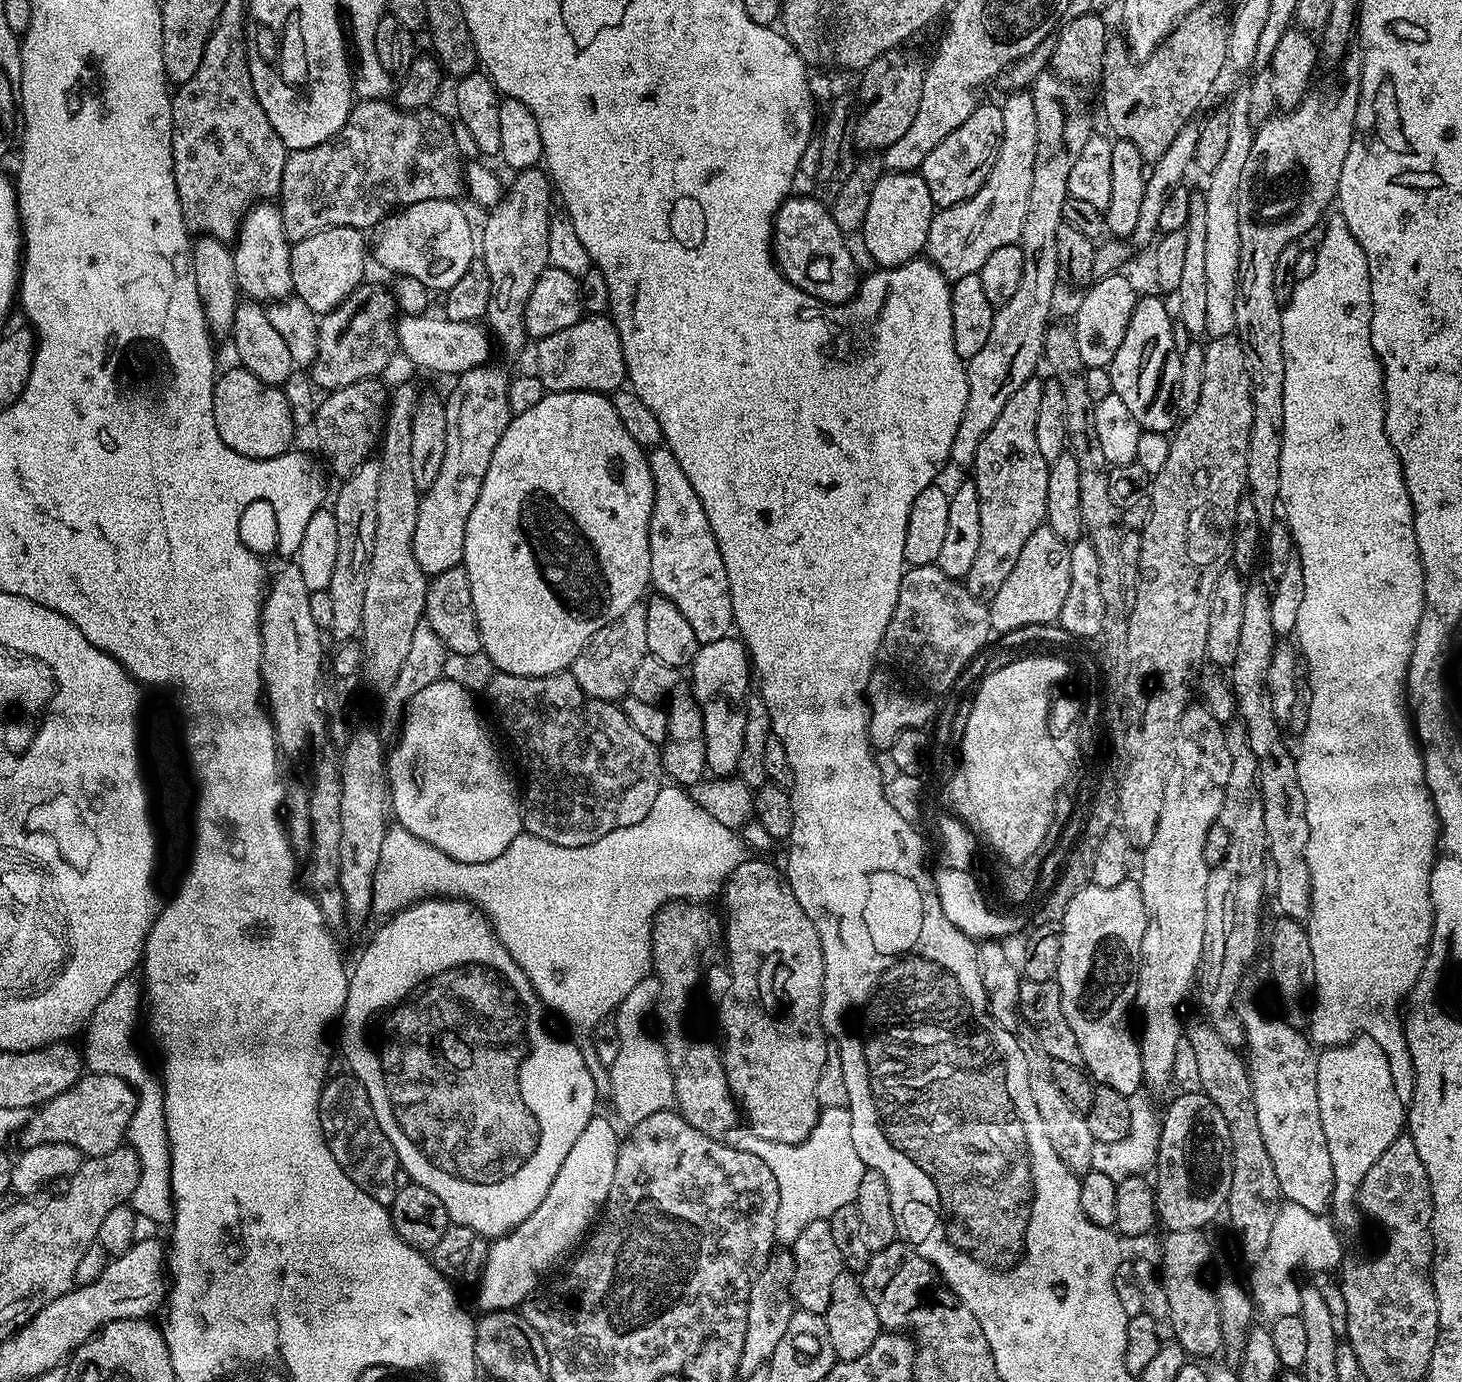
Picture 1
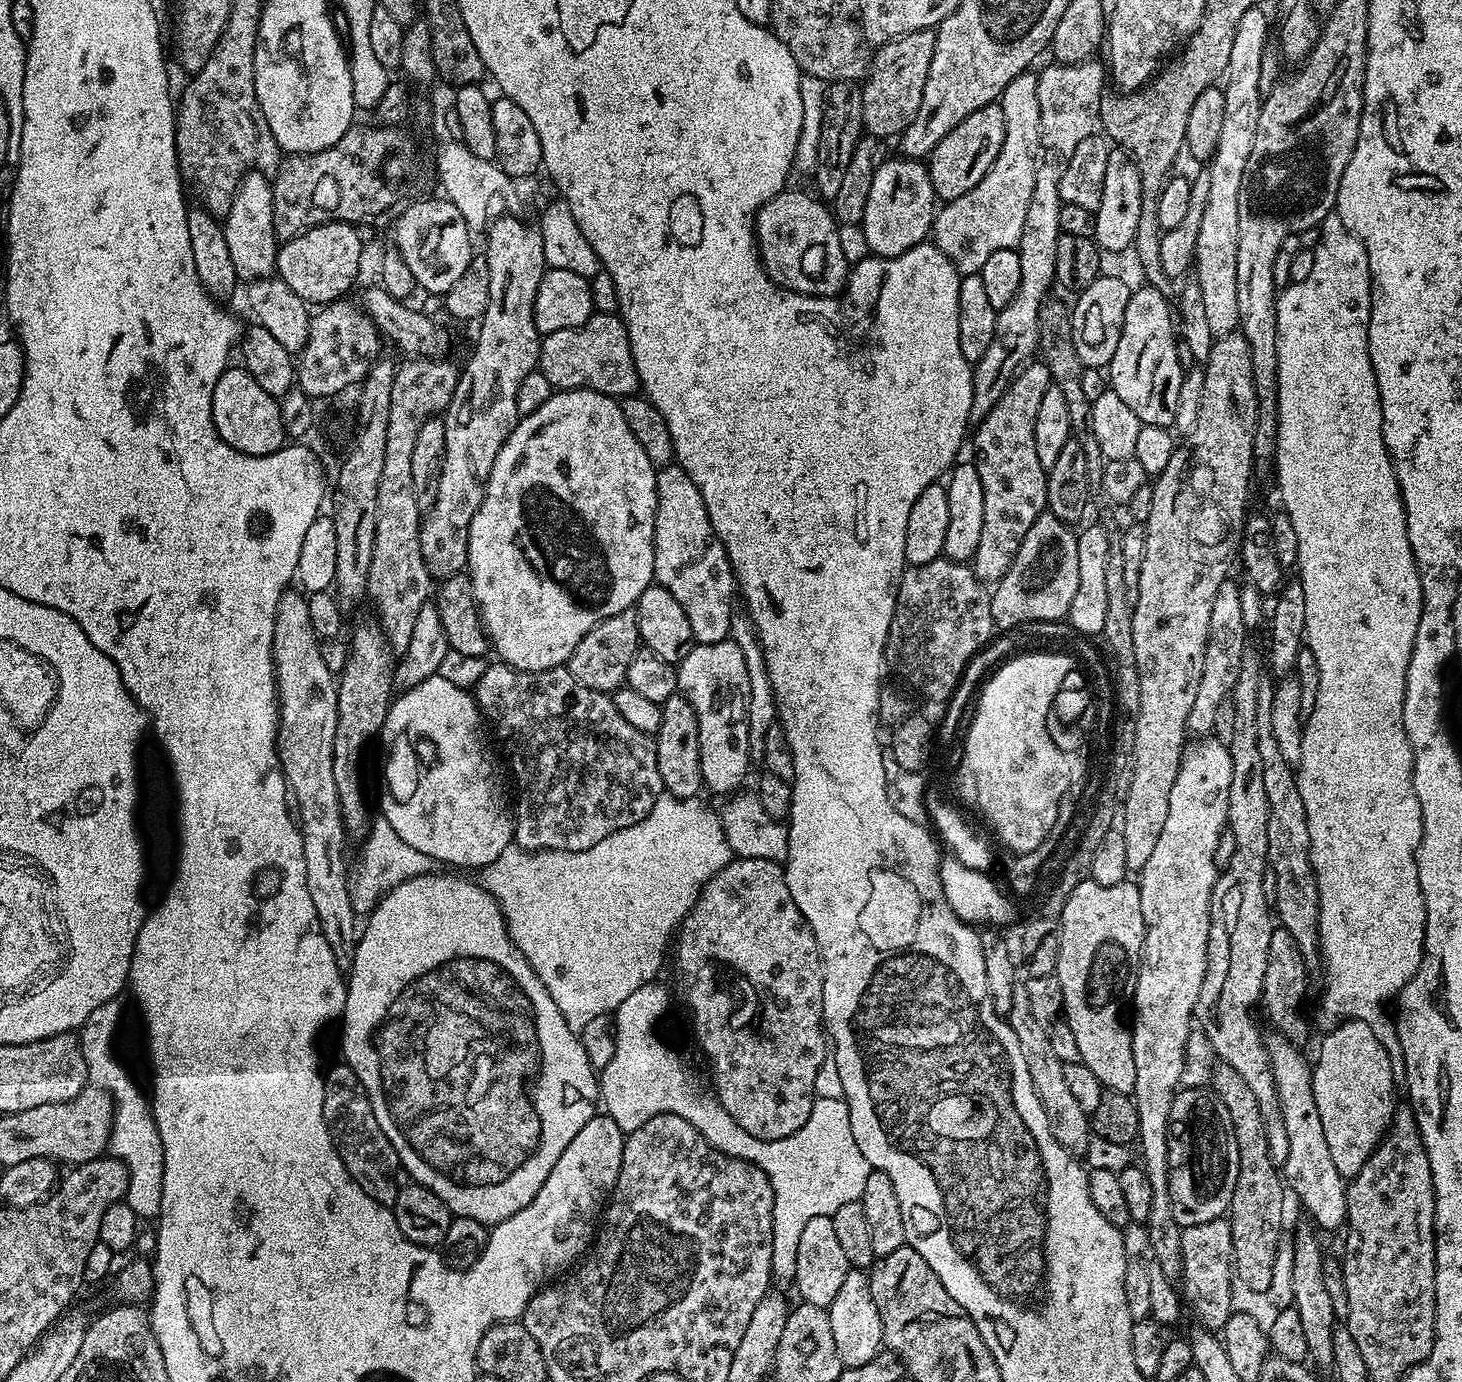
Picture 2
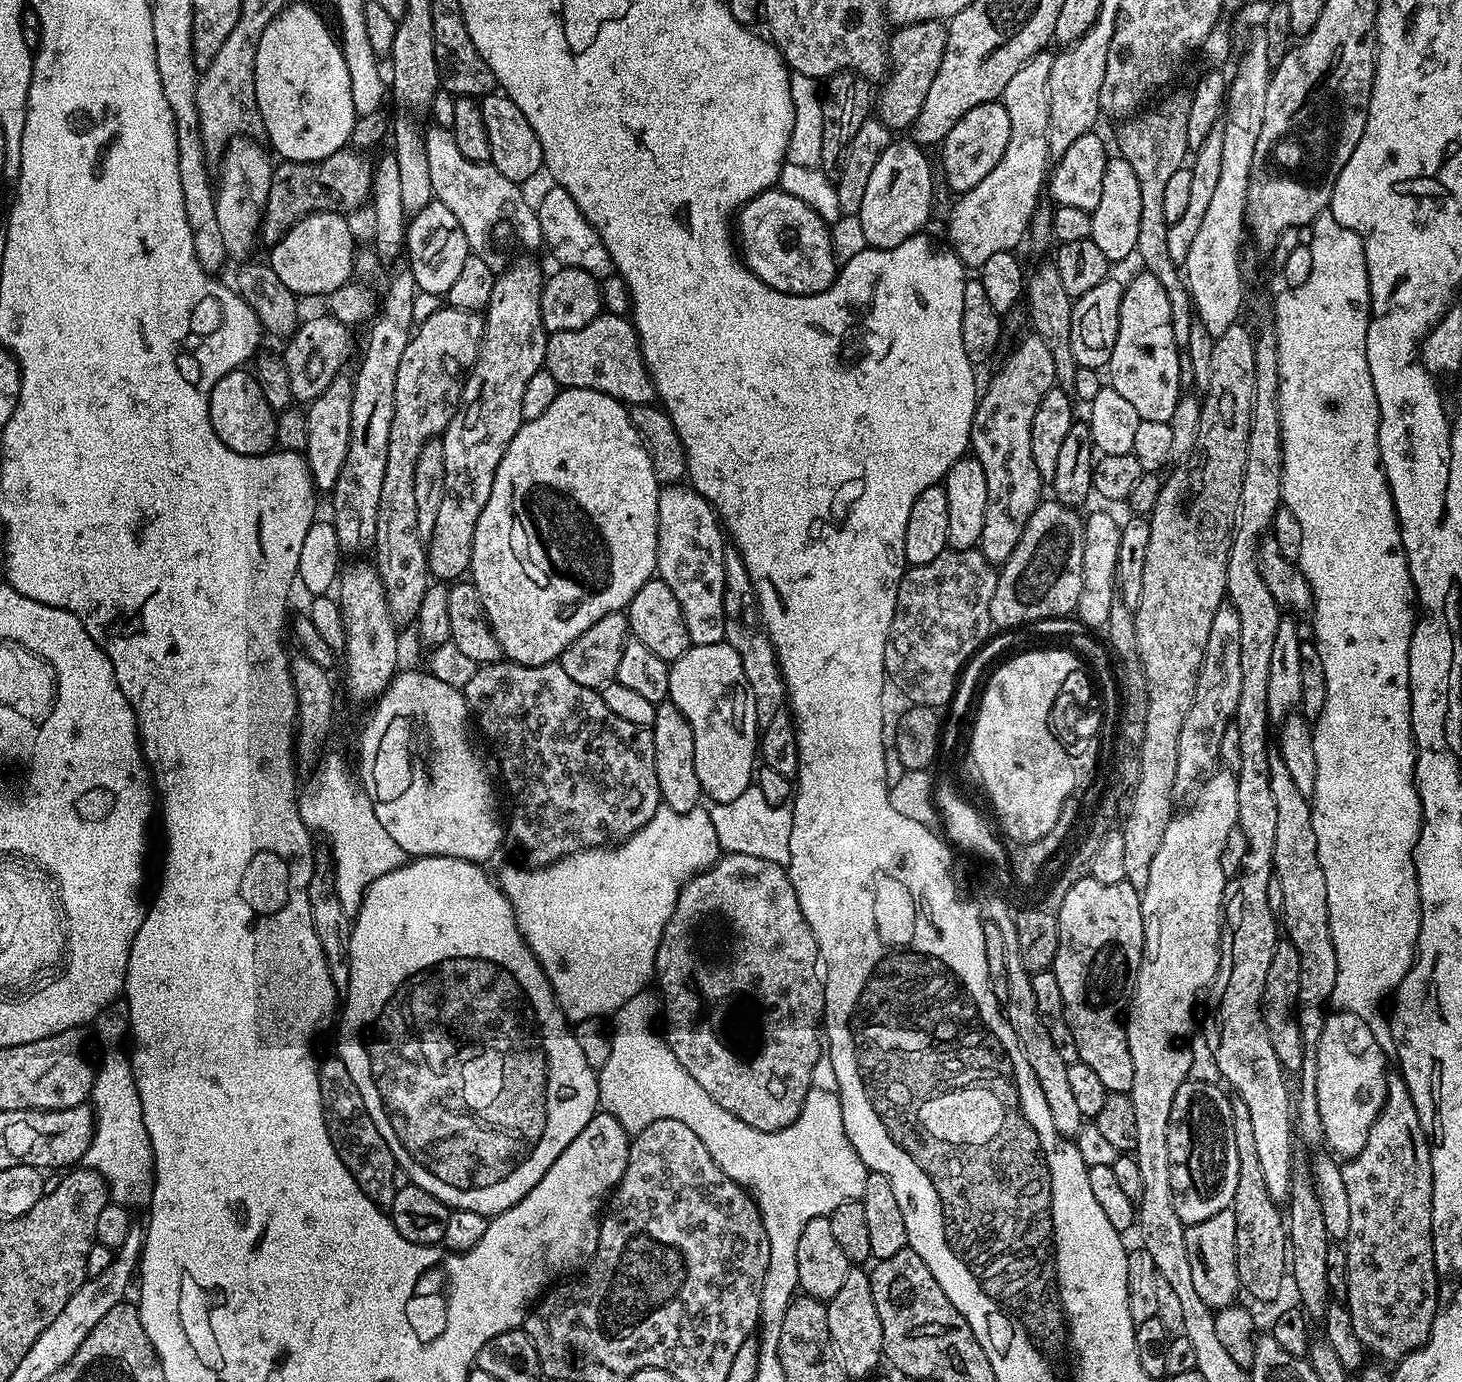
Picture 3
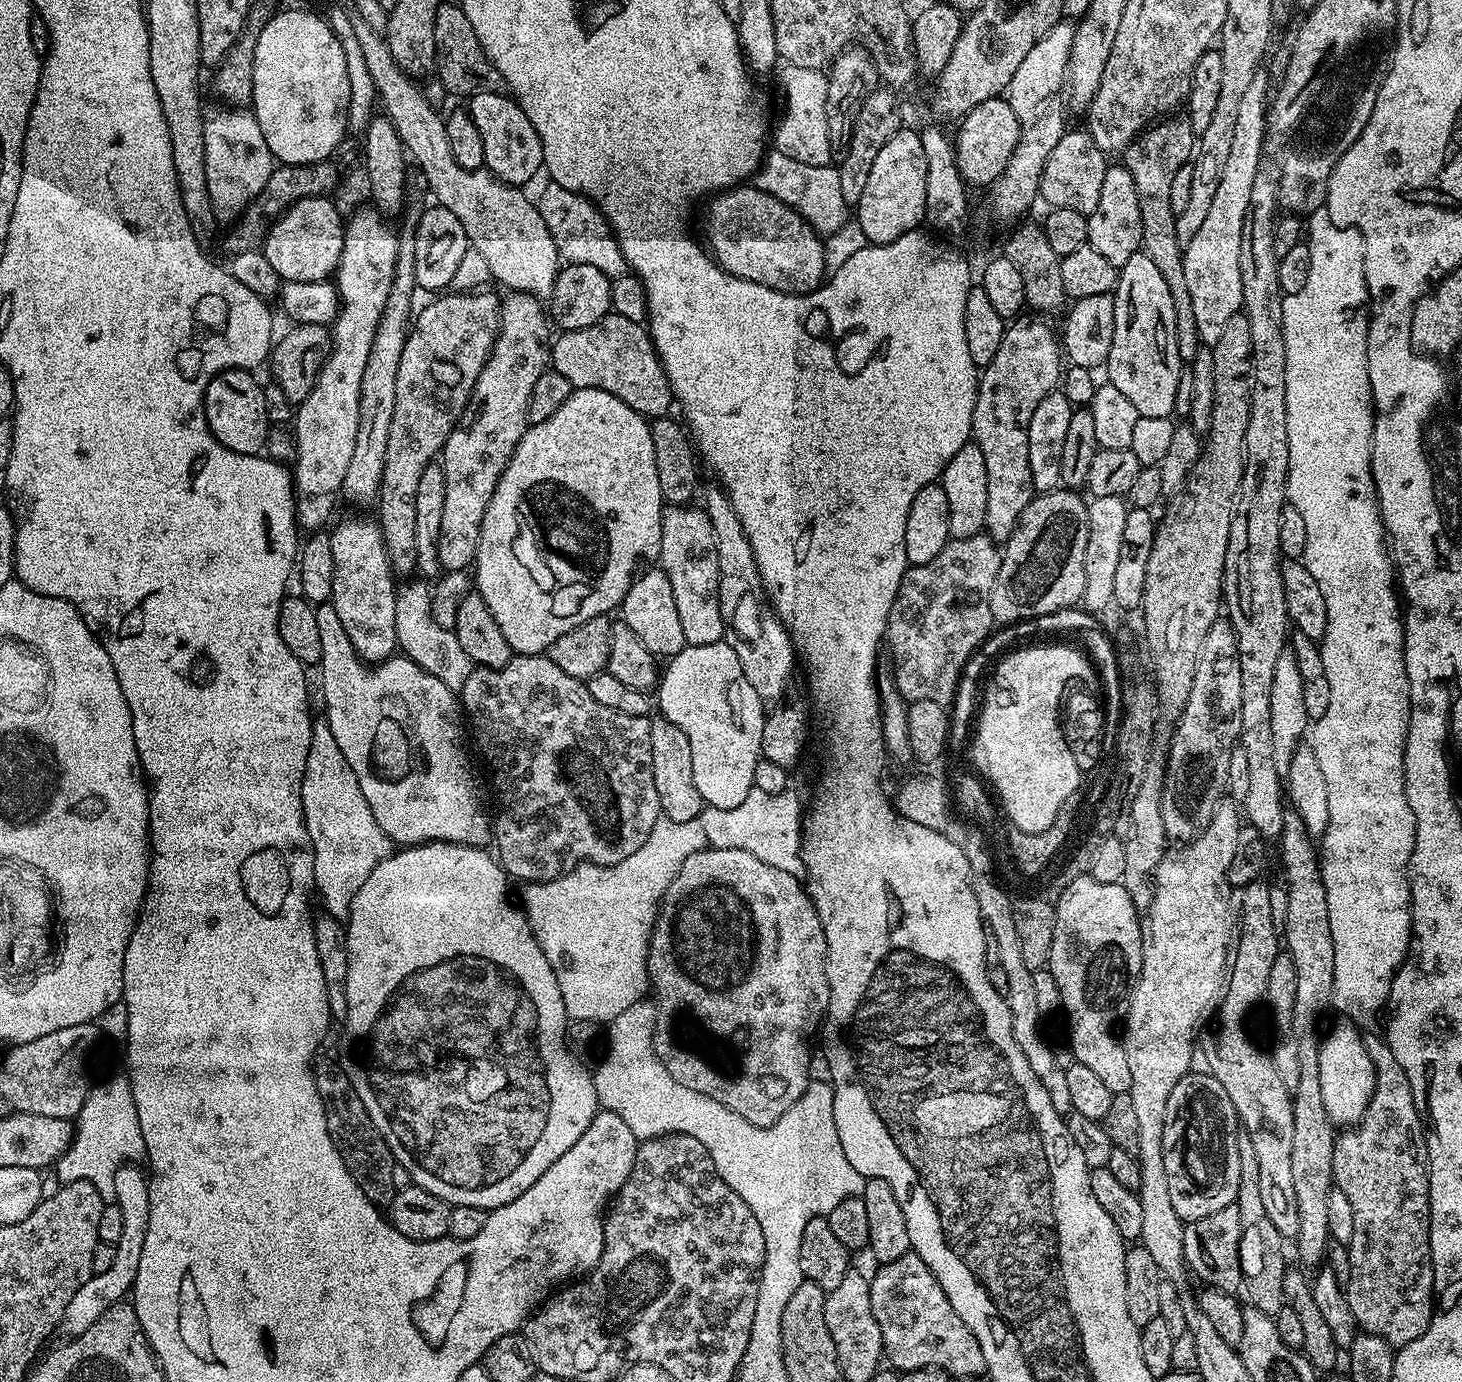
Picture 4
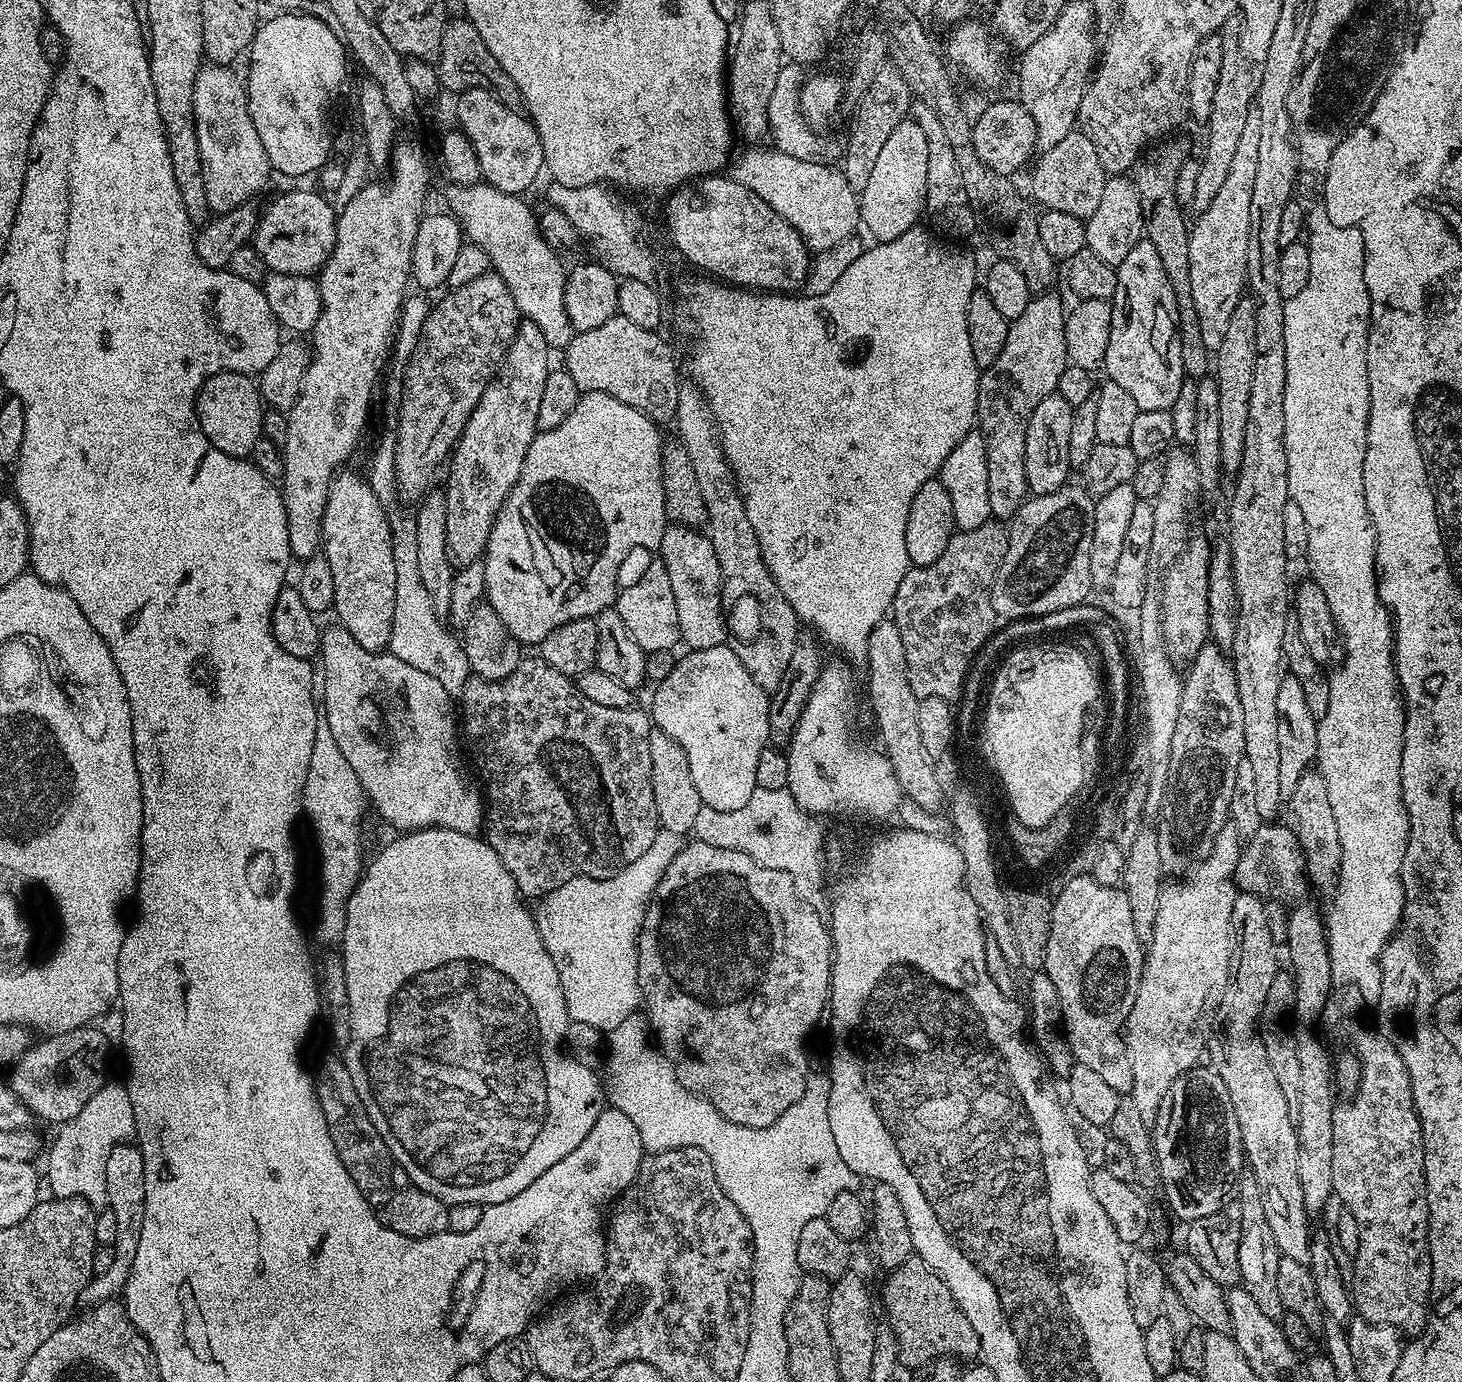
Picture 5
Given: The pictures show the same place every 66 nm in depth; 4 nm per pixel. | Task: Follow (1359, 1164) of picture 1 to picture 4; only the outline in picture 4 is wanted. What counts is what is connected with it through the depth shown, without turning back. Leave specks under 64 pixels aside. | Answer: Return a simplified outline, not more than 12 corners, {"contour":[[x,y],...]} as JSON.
{"contour":[[1342,1018],[1321,1039],[1326,1112],[1364,1116],[1376,1085],[1367,1041]]}

